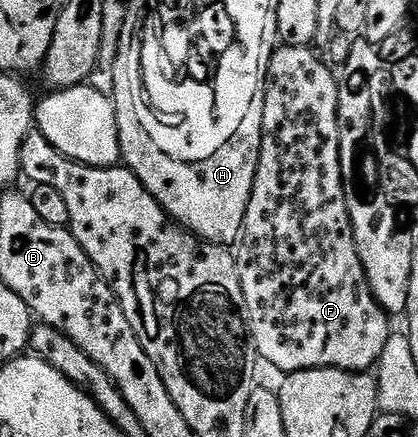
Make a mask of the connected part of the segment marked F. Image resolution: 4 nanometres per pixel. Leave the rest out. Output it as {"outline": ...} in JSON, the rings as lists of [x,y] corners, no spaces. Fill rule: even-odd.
{"outline":[[[287,47],[278,55],[274,61],[270,61],[266,64],[266,82],[264,85],[264,112],[262,113],[262,129],[261,133],[261,155],[258,161],[257,176],[254,177],[254,185],[252,186],[252,192],[250,193],[250,201],[248,202],[248,208],[246,209],[246,217],[244,218],[244,230],[242,232],[243,242],[248,242],[248,267],[246,265],[240,267],[240,284],[242,285],[242,297],[244,298],[243,310],[246,312],[246,322],[248,325],[248,334],[250,336],[251,346],[256,347],[256,351],[269,363],[272,367],[277,367],[280,373],[291,373],[294,371],[312,371],[315,367],[337,367],[339,371],[355,371],[357,373],[367,372],[369,369],[375,368],[379,364],[382,357],[382,349],[386,349],[386,341],[390,334],[390,328],[388,328],[388,322],[390,322],[390,316],[387,311],[378,305],[378,301],[374,297],[374,293],[370,289],[368,284],[368,278],[366,277],[366,269],[362,265],[360,260],[360,254],[358,253],[358,245],[355,243],[355,231],[352,228],[350,213],[347,211],[346,192],[344,191],[343,183],[343,169],[342,161],[340,160],[340,131],[339,131],[339,91],[340,84],[338,82],[338,75],[335,71],[332,72],[318,56],[317,52],[312,47]]]}

